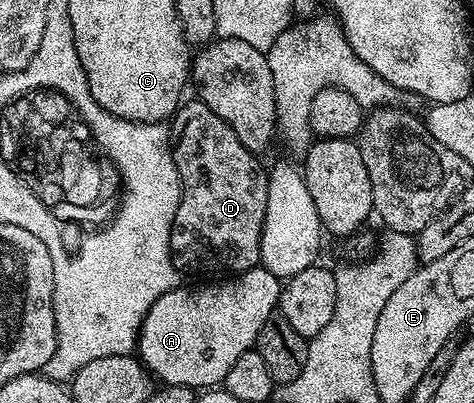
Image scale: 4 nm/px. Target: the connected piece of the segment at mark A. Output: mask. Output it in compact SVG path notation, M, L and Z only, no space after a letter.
M258 265L244 274L209 282L212 282L209 286L177 285L175 290L158 296L150 312L146 312L144 323L140 326L138 357L143 362L144 369L159 379L163 385L219 387L223 383L226 372L234 368L234 360L238 360L242 352L255 347L258 336L262 332L262 324L266 324L271 314L277 313L282 282L265 266Z

